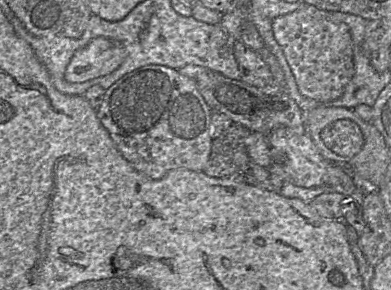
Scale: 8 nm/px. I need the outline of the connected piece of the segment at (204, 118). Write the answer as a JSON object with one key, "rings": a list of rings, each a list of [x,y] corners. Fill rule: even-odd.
{"rings":[[[152,64],[125,74],[106,90],[96,113],[121,155],[134,169],[151,179],[161,179],[178,168],[203,172],[207,165],[212,145],[212,110],[200,93],[197,82],[182,75],[178,69]]]}

